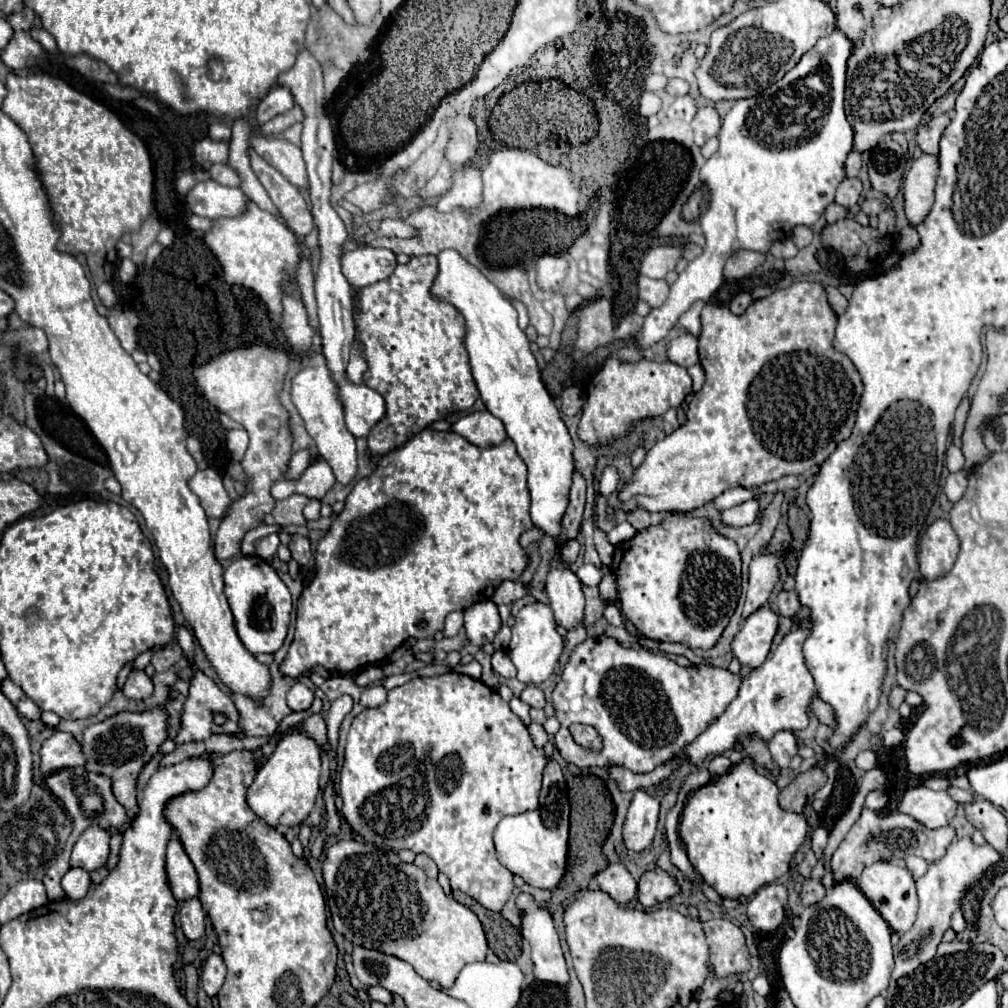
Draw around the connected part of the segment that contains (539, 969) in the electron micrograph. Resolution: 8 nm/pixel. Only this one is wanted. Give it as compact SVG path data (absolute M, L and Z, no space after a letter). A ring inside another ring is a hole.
M519 894L517 906L523 912L521 934L531 944L531 956L535 964L533 976L541 982L567 986L569 974L551 914L545 908L539 908L529 894Z

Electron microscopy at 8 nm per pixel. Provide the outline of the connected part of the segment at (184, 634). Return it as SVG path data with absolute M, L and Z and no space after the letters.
M179 626L177 628L177 642L183 648L187 660L193 660L193 636L191 636L187 626Z

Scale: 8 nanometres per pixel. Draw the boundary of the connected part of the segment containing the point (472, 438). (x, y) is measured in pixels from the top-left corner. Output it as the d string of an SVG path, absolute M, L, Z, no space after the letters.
M489 410L471 412L467 416L461 416L451 426L451 430L455 434L463 436L465 440L469 440L471 444L479 446L479 448L501 444L507 438L507 432L503 428L503 422L499 418L495 418Z

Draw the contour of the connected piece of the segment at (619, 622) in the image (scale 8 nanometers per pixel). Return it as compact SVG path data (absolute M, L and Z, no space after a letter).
M609 604L609 606L605 608L605 618L607 618L607 622L609 622L609 624L613 624L613 626L623 626L623 624L625 624L623 614L621 614L621 612L619 612L619 608L617 608L617 606L613 606L613 604Z

